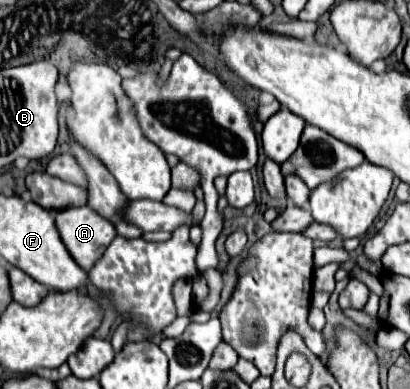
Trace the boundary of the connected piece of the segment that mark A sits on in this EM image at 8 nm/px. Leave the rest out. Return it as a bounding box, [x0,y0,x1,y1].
[56,205,118,271]

